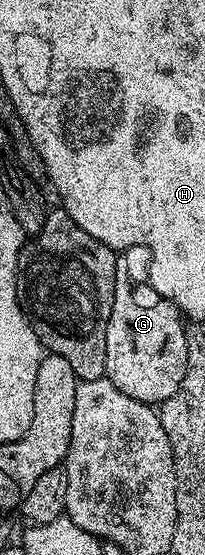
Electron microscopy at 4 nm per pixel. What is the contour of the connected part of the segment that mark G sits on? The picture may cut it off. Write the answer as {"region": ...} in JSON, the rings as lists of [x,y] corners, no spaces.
{"region":[[[125,270],[118,271],[115,302],[107,322],[107,366],[105,376],[127,398],[159,406],[183,382],[187,370],[187,328],[172,300],[165,300],[147,282],[132,280]]]}

